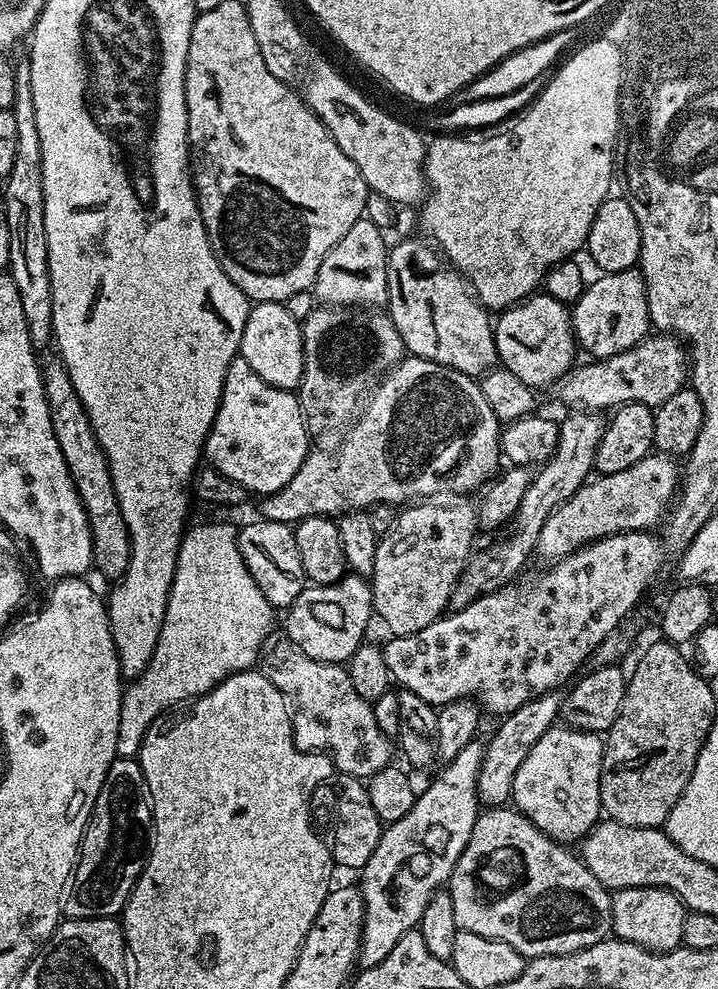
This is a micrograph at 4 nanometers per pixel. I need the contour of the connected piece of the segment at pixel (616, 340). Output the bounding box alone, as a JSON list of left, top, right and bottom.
[571,267,650,360]

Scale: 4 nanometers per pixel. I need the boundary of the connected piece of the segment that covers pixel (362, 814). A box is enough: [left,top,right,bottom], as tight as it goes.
[310,772,382,869]

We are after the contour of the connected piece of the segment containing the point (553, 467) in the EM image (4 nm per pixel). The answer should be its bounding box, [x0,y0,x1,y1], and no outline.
[448,409,605,609]

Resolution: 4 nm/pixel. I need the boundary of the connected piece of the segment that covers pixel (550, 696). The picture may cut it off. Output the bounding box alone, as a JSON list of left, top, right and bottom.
[476,692,562,806]

